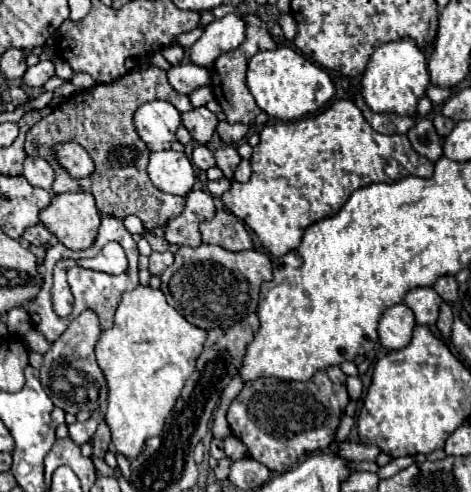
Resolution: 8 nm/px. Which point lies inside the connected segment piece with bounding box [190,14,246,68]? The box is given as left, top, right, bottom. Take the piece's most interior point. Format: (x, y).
(219, 37)

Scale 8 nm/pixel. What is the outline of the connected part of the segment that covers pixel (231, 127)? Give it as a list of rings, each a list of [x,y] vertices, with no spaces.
[[[220,122],[216,130],[218,130],[218,134],[220,134],[222,142],[226,142],[226,144],[236,144],[238,140],[242,140],[242,138],[246,136],[246,132],[248,132],[248,126],[244,126],[244,124]]]

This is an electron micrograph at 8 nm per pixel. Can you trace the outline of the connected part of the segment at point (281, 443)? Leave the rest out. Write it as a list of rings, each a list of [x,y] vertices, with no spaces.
[[[324,370],[316,372],[308,382],[260,378],[244,384],[244,390],[228,410],[228,424],[232,434],[248,446],[250,458],[264,464],[270,472],[282,474],[310,452],[328,448],[346,404],[344,386],[334,386]]]

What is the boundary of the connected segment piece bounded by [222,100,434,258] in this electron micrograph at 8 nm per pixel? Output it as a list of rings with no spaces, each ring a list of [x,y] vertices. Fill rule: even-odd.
[[[338,100],[316,116],[264,126],[250,162],[250,180],[244,184],[232,182],[232,188],[222,194],[222,202],[236,218],[240,218],[256,232],[264,248],[276,258],[294,250],[300,244],[304,228],[308,228],[312,222],[336,214],[354,190],[366,188],[376,182],[396,182],[396,178],[404,176],[432,178],[434,174],[434,164],[428,158],[416,154],[404,134],[386,136],[374,132],[352,100]]]

